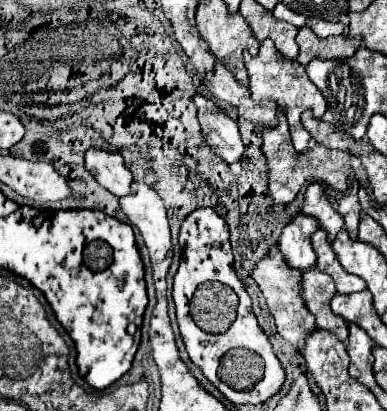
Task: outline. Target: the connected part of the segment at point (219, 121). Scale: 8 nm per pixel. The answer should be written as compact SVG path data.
M195 93L193 97L197 109L199 109L199 123L203 129L203 137L209 143L209 147L223 157L225 163L235 163L243 155L243 141L237 129L237 123L211 99L203 97L201 93Z

